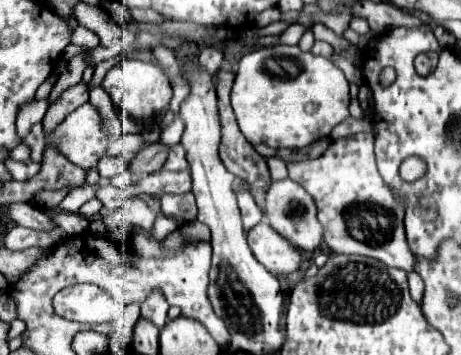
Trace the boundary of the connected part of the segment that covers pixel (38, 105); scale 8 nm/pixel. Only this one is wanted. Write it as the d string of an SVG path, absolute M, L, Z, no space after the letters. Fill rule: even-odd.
M34 100L28 106L24 106L20 110L20 118L18 118L18 134L20 138L24 138L24 134L28 132L28 128L32 128L32 124L40 122L44 118L48 110L48 100Z

